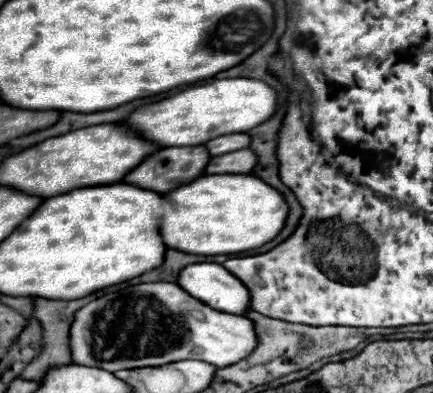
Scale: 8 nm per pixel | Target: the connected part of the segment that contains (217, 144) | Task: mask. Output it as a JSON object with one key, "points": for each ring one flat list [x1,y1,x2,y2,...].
{"points":[[232,133,232,135,224,135,218,139,212,139,206,149,210,151,210,155,224,155,236,149,244,149,250,145,250,135,248,133]]}

